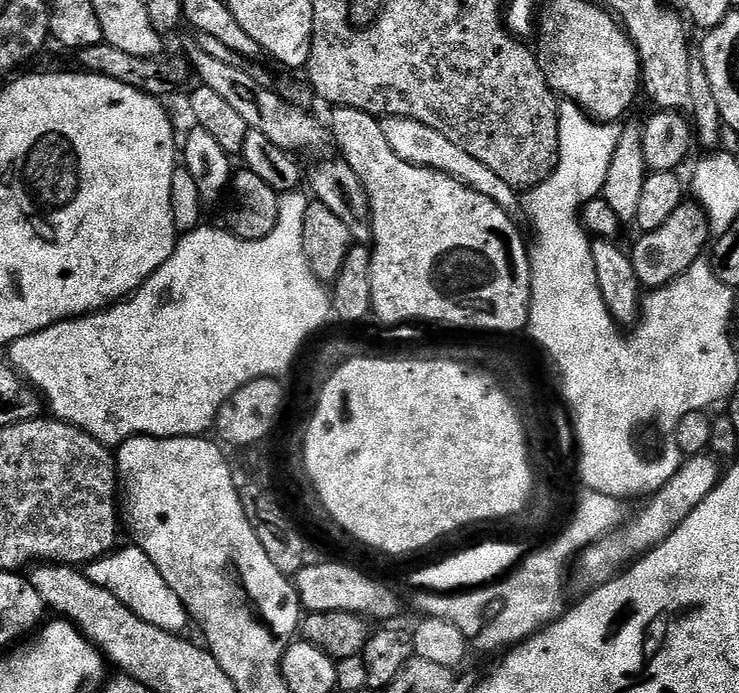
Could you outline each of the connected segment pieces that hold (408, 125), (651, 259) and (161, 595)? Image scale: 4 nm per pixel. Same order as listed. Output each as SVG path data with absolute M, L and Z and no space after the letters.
M390 116L382 123L382 134L386 134L386 142L390 142L390 150L394 150L394 154L398 154L398 158L411 164L426 166L450 174L466 186L486 194L486 198L498 202L498 206L502 206L502 210L506 210L510 214L515 213L515 208L517 211L517 189L502 182L502 178L498 178L498 174L494 174L494 170L482 166L482 162L478 162L478 158L470 158L470 154L466 154L466 150L462 150L462 146L454 146L454 142L450 142L450 138L445 138L443 134L438 134L438 130L430 130L430 126L405 116Z
M697 202L682 203L678 210L674 210L674 214L670 214L667 222L658 226L658 230L643 233L639 237L641 240L630 248L634 274L638 274L645 289L666 286L671 280L690 270L690 266L694 266L694 262L705 255L712 235L712 228L708 224L703 206Z
M135 546L121 547L100 560L93 560L87 565L86 575L90 582L94 582L100 588L110 590L118 602L122 602L138 618L150 622L159 628L165 628L168 632L179 633L184 627L189 627L190 617L187 610L182 606L178 594L166 586L166 578L158 574L158 566L146 558L146 554Z

